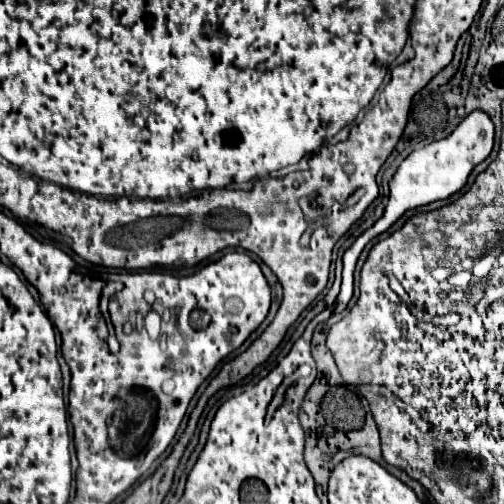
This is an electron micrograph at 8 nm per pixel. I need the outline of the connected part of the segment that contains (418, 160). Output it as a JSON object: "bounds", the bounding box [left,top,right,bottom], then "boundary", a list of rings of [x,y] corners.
{"bounds":[336,112,494,310],"boundary":[[[472,112],[456,126],[456,130],[450,136],[412,152],[398,166],[396,174],[390,180],[390,200],[388,200],[388,206],[386,206],[382,218],[374,226],[364,230],[356,238],[356,242],[343,254],[342,290],[340,290],[340,296],[338,296],[338,302],[336,302],[336,310],[346,308],[346,304],[352,298],[354,268],[356,268],[358,256],[364,250],[364,246],[374,236],[386,232],[406,210],[412,210],[412,208],[418,208],[418,206],[426,206],[426,204],[436,202],[436,200],[446,200],[454,192],[458,192],[466,184],[466,180],[468,180],[470,172],[474,170],[474,166],[478,166],[482,160],[488,158],[488,154],[492,152],[492,146],[494,146],[494,124],[492,124],[492,120],[484,112]]]}

